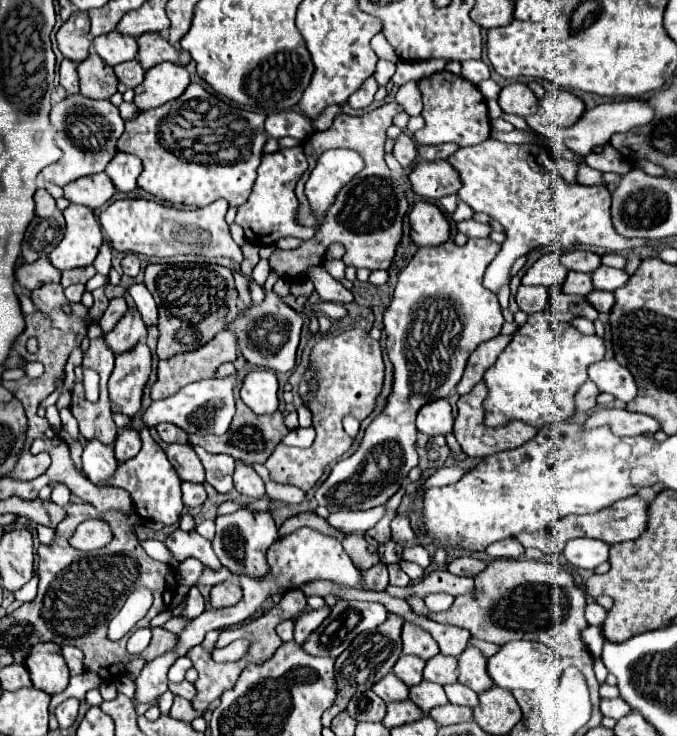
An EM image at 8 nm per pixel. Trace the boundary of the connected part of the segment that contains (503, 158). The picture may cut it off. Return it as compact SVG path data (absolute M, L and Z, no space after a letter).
M490 137L480 145L462 147L448 157L462 179L458 197L474 211L488 213L504 227L506 239L484 275L484 287L494 293L508 281L512 263L536 247L554 245L568 249L574 245L598 245L610 253L628 253L634 247L642 247L642 239L626 239L614 231L606 185L584 187L566 183L558 173L537 163L532 154L538 154L539 150L535 144L500 143Z

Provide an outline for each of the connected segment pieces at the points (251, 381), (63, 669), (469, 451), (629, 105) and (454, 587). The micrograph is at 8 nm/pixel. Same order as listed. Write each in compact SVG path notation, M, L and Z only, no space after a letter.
M254 369L244 377L240 389L242 401L256 413L266 415L278 409L278 381L276 375L266 369Z
M56 643L34 645L26 657L26 667L30 671L32 685L48 695L62 693L68 685L68 667Z
M478 383L470 393L462 395L458 399L458 415L456 415L456 421L454 421L454 437L458 439L462 451L468 457L482 459L486 455L494 455L494 453L500 453L500 451L520 447L522 443L534 439L534 435L538 431L534 431L534 427L526 427L524 423L510 423L510 427L500 427L500 429L494 429L494 431L490 431L490 427L486 427L482 423L482 419L480 419L480 423L476 423L478 413L482 413L482 399L486 399L486 385L484 383Z
M618 101L618 103L604 103L604 105L598 105L598 107L590 109L590 111L586 111L582 115L582 119L578 119L578 123L574 123L570 127L558 127L556 123L548 123L540 115L526 117L526 123L538 135L544 135L544 137L548 137L552 141L558 141L558 143L566 145L568 149L572 149L574 153L578 153L580 157L584 157L596 145L606 145L614 133L624 133L624 131L630 131L632 127L644 125L646 121L652 119L652 115L654 115L654 109L650 109L650 105L646 101Z
M442 569L442 571L430 573L422 581L418 581L414 585L408 585L408 587L392 587L392 585L388 585L386 593L394 595L394 597L400 597L400 599L404 599L406 595L426 597L426 595L438 593L438 591L444 591L444 593L450 593L450 595L458 597L458 595L470 593L472 589L474 589L474 579L458 577L458 575L452 575L446 569Z

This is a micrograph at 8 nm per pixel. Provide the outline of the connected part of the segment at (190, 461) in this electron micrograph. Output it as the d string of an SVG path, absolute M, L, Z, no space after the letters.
M155 427L149 429L152 437L156 437L156 443L166 453L168 461L172 463L174 471L182 481L190 483L204 483L204 467L196 455L196 451L190 445L168 445L164 441L158 441L158 433Z

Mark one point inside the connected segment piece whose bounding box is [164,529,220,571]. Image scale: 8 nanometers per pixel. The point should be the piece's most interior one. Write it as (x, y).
(182, 545)

